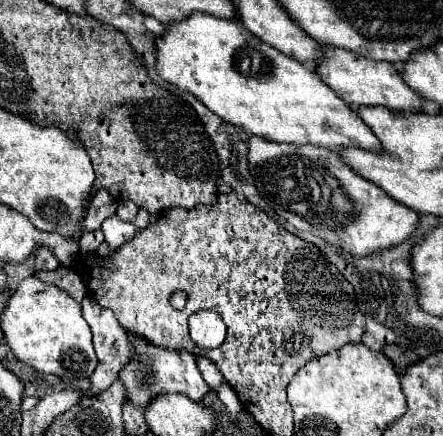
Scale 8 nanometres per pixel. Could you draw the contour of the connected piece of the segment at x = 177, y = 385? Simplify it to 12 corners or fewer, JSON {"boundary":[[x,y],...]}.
{"boundary":[[129,334],[139,354],[121,370],[127,400],[147,408],[157,394],[201,402],[211,388],[195,356]]}

